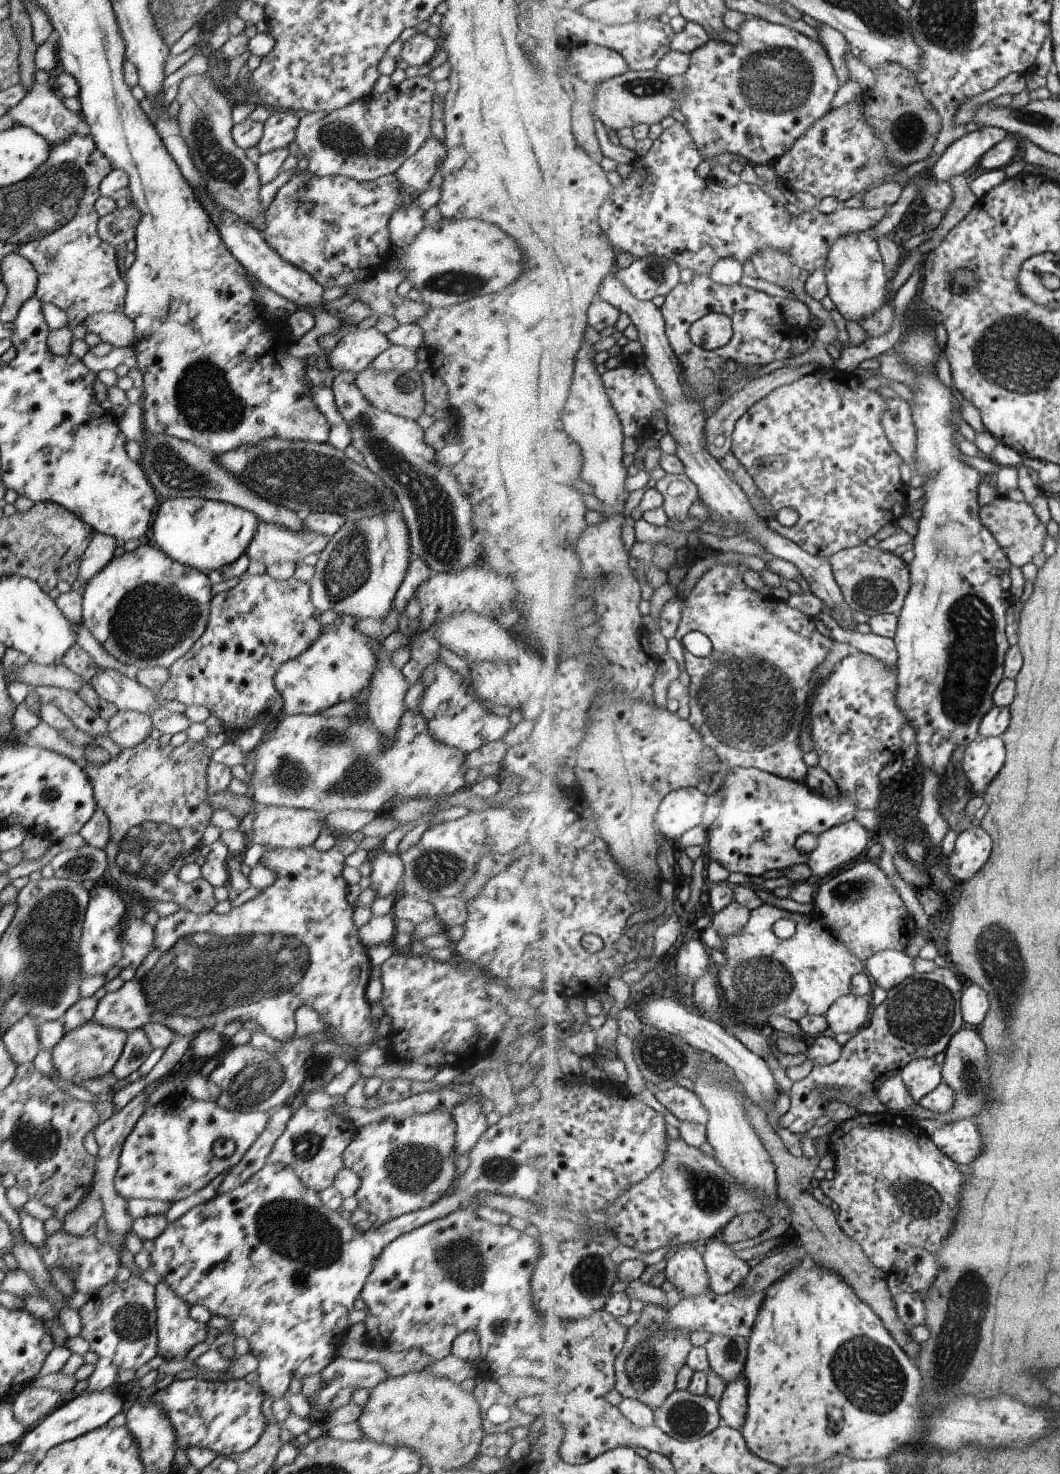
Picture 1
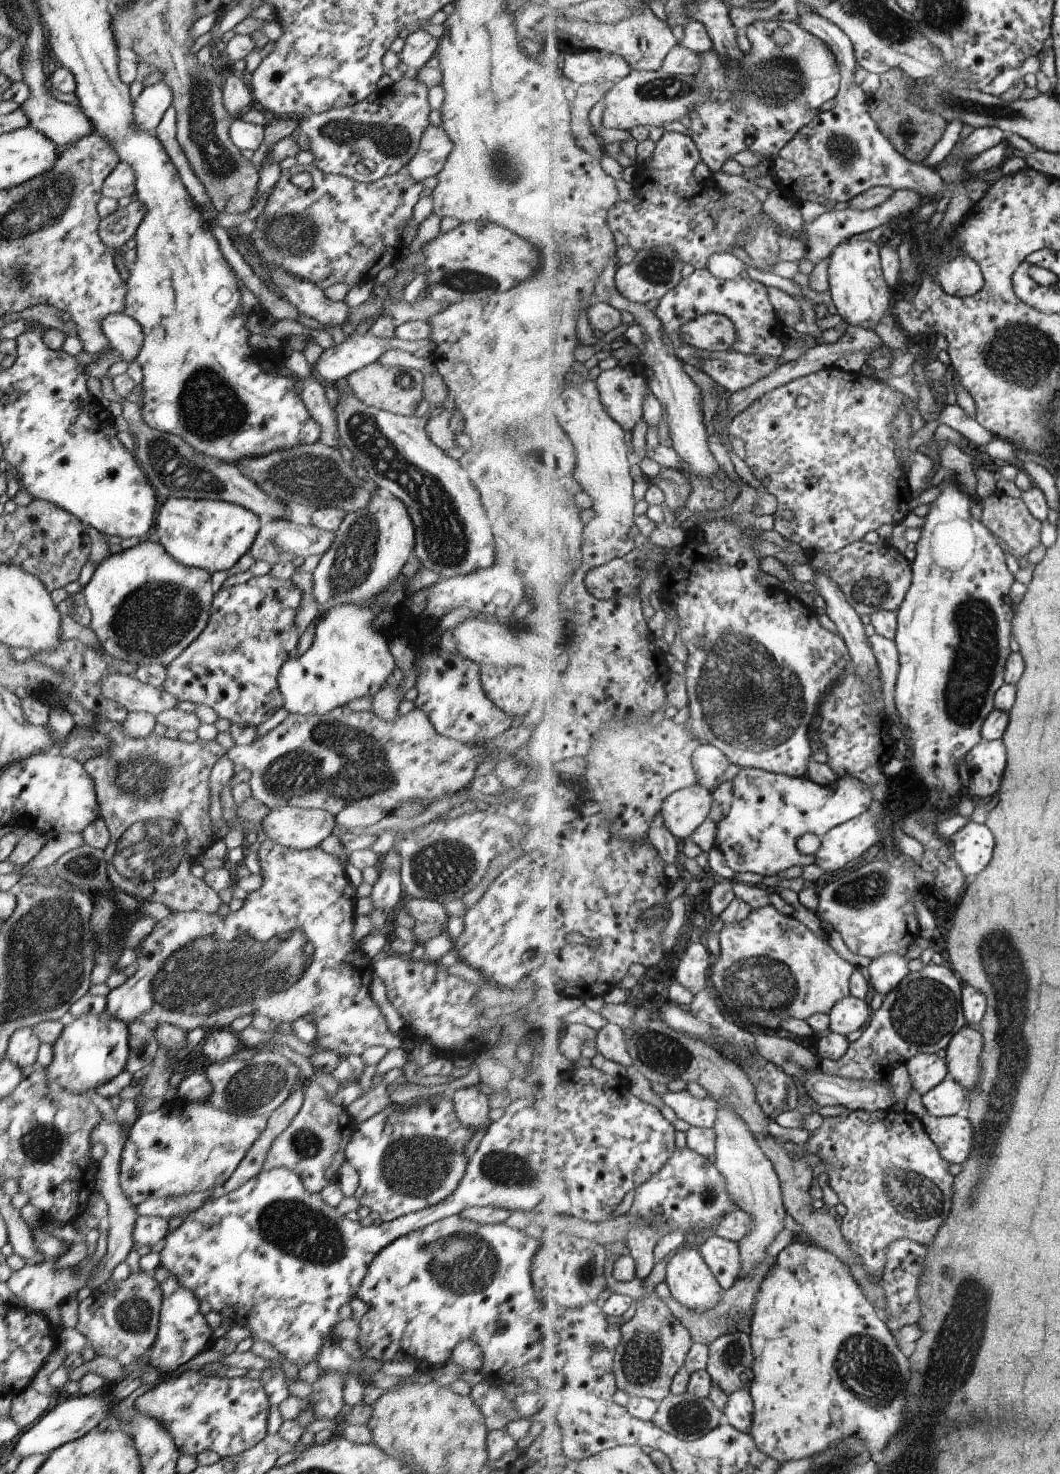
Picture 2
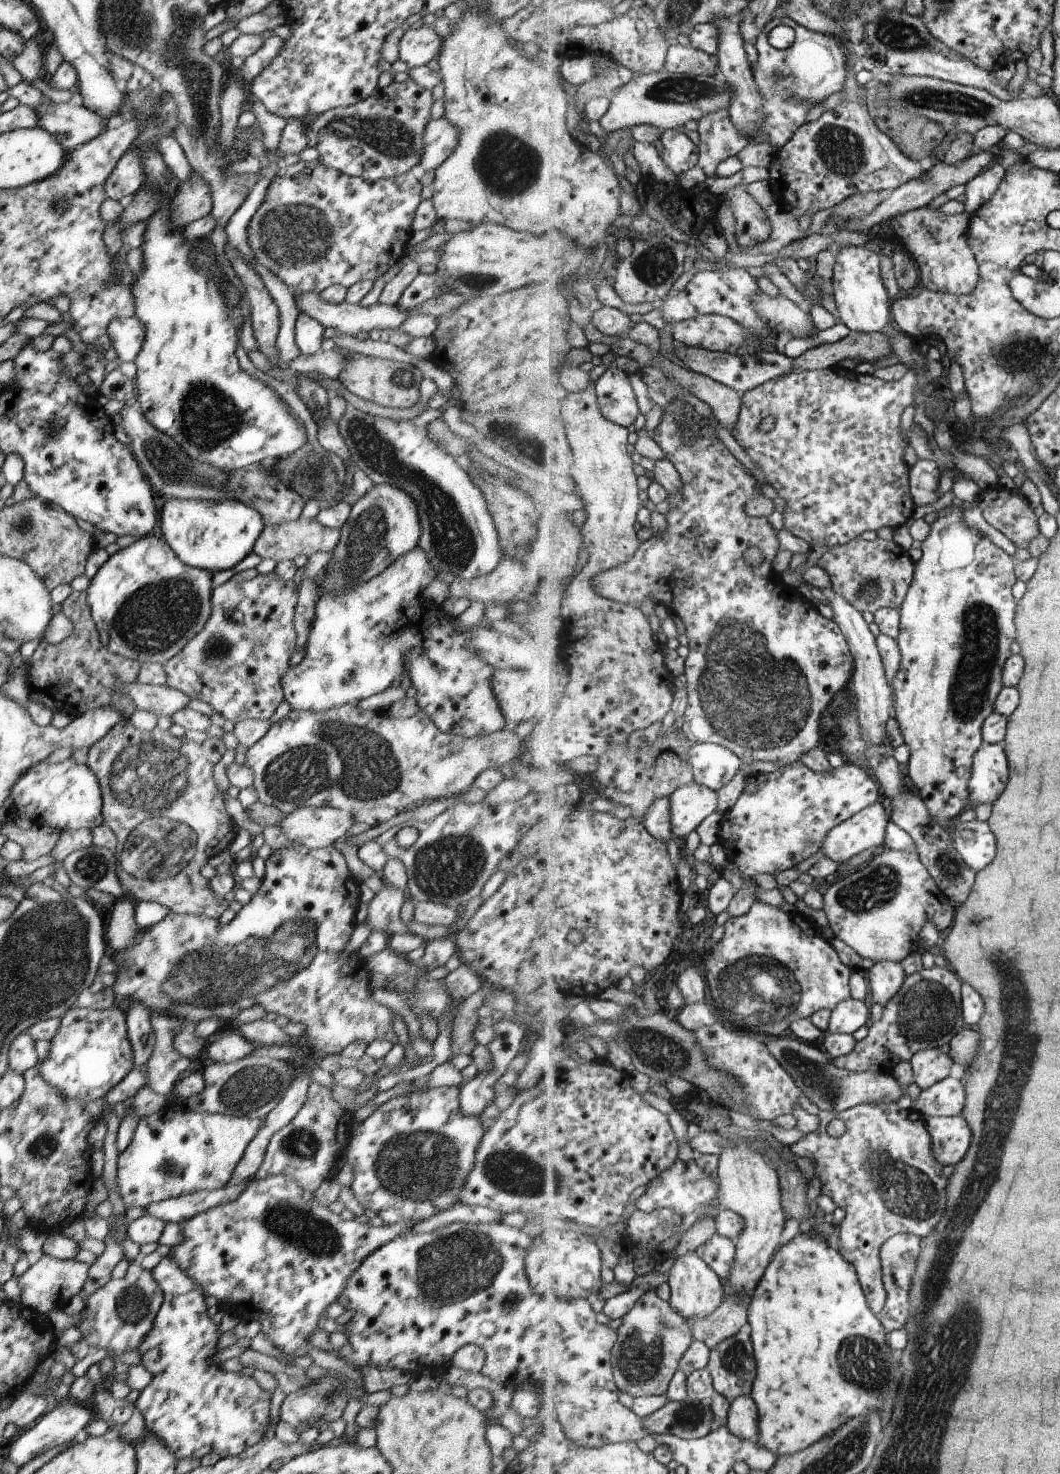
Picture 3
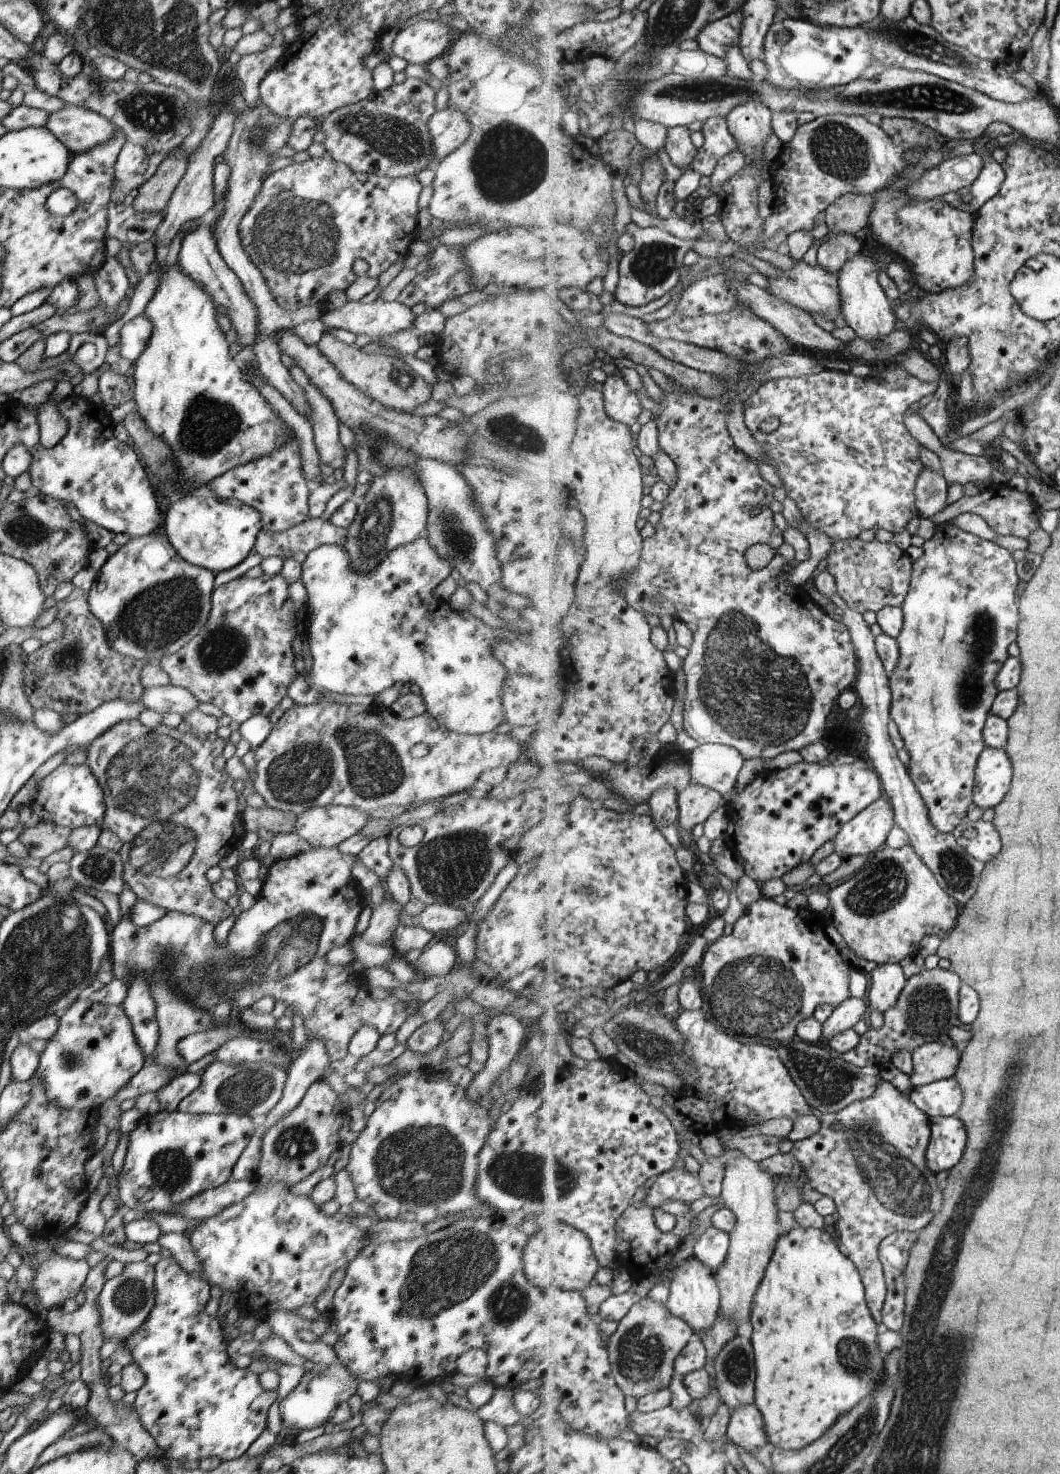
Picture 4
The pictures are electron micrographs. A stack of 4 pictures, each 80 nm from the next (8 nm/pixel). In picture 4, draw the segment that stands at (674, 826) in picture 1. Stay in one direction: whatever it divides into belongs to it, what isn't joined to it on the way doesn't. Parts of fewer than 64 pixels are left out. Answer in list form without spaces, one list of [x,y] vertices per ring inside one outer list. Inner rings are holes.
[[[690,784],[680,791],[678,830],[680,836],[690,833],[697,824],[704,823],[720,806],[727,805],[723,796],[707,786]]]

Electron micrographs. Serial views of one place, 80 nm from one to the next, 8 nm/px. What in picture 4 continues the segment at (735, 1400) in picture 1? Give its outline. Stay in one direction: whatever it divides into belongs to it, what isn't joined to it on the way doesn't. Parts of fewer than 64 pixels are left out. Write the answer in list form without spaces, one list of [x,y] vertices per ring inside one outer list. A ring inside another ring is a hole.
[[[756,1404],[745,1405],[733,1410],[728,1424],[727,1436],[735,1445],[740,1447],[740,1451],[743,1449],[745,1451],[758,1451],[770,1443],[763,1415]]]

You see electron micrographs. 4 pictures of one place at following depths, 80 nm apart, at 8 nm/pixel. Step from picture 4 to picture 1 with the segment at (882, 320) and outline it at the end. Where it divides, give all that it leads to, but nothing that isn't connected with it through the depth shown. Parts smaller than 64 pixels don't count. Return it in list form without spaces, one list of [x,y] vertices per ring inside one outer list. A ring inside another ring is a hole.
[[[867,232],[841,237],[829,247],[828,262],[824,266],[829,294],[838,312],[846,320],[861,322],[891,301],[890,281],[877,240]]]

